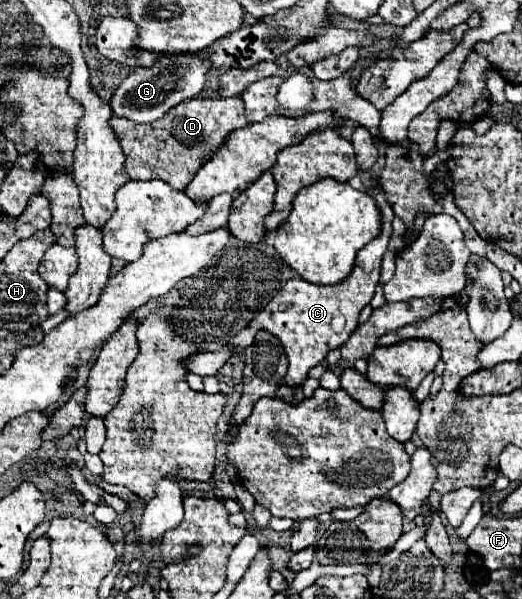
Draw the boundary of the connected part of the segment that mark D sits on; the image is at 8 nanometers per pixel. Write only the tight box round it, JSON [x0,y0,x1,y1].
[109,98,249,190]

